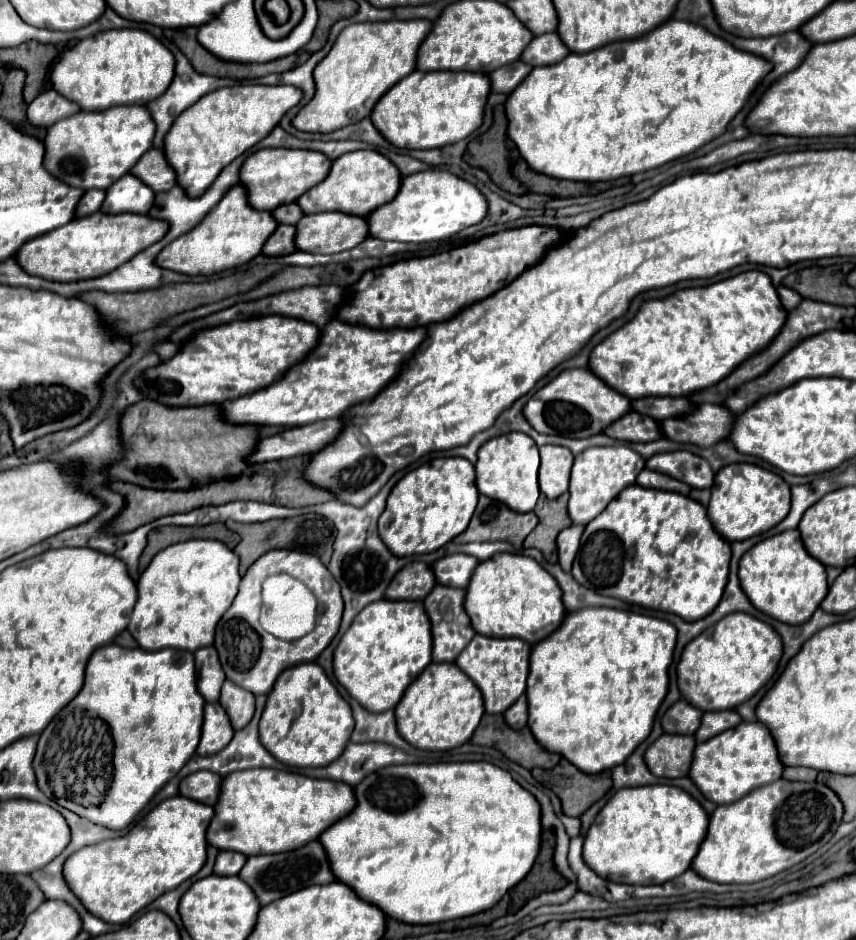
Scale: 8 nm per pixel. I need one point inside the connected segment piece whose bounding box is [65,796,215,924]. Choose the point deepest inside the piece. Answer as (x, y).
(115, 879)

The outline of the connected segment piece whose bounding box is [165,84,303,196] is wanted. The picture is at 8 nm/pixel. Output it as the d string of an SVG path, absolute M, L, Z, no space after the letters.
M237 84L203 96L173 122L173 128L165 136L165 156L169 156L169 164L173 164L181 176L179 186L185 188L189 196L201 196L225 166L261 142L301 98L303 92L287 84Z

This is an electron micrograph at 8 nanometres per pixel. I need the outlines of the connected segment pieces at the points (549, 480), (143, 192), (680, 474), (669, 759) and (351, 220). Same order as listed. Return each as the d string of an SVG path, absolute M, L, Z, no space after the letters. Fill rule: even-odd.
M541 446L541 468L539 468L539 488L553 500L567 492L569 472L573 466L573 454L563 446Z
M129 174L117 180L117 184L113 184L113 188L107 190L107 198L101 212L147 214L149 208L153 206L153 200L155 200L153 190L147 184L143 184L137 176Z
M687 450L651 456L647 460L647 468L673 476L673 478L689 484L691 488L711 488L711 484L713 484L713 470L711 470L709 462Z
M663 734L645 752L645 762L655 776L681 778L689 774L695 746L697 742L693 736Z
M319 212L303 216L297 224L295 244L311 254L337 254L351 250L369 238L365 216L345 212Z

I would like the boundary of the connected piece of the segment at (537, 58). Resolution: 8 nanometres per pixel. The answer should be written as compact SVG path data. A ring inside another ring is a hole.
M549 32L549 34L535 36L529 48L525 48L521 60L533 66L547 66L547 64L561 62L565 56L569 56L569 48L563 44L557 32Z

